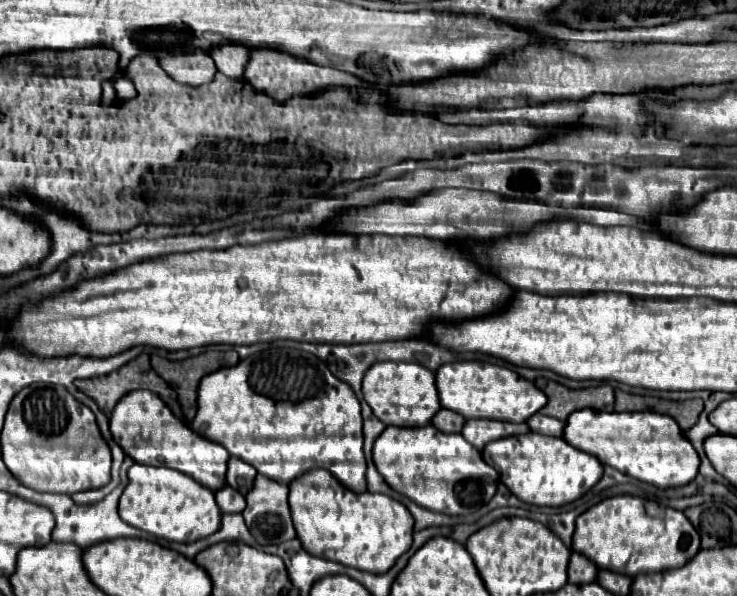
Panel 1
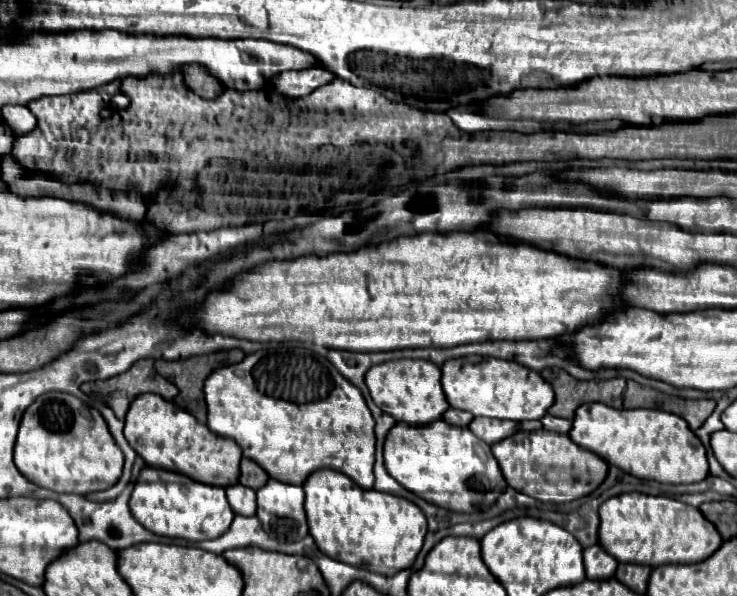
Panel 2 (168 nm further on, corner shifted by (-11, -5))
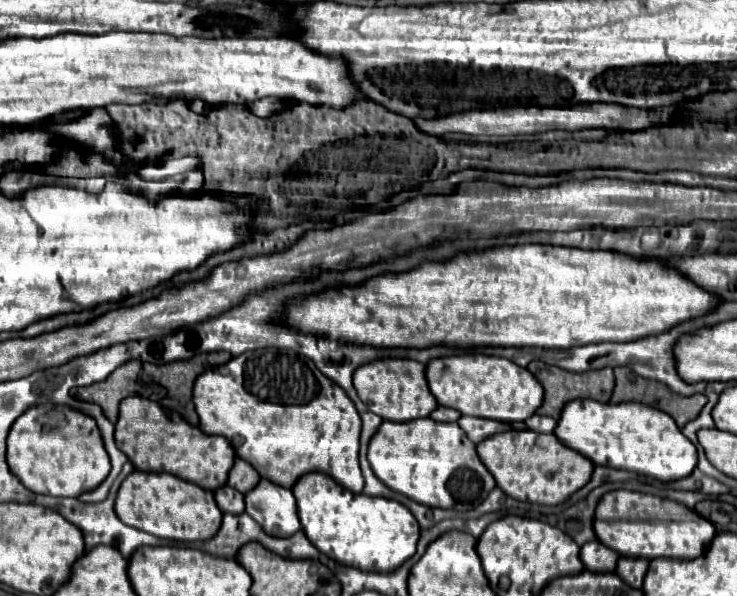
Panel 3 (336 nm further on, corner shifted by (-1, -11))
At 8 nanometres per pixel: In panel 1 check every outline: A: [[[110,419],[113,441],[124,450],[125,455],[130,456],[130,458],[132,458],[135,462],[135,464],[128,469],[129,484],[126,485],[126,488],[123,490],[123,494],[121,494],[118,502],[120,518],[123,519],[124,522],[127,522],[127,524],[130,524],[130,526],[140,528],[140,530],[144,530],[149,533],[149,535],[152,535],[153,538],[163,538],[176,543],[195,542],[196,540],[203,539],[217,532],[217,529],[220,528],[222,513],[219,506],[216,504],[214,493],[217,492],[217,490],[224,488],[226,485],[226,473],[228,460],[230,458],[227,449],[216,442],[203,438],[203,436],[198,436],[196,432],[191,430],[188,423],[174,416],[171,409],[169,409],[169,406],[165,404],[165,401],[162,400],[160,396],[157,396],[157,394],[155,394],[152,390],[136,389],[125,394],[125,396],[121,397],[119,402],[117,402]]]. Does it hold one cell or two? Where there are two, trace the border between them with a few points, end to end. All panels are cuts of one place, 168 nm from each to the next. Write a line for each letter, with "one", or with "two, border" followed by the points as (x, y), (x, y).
A: two, border (135, 463), (140, 462), (147, 465), (164, 464), (174, 469), (179, 469), (214, 492)

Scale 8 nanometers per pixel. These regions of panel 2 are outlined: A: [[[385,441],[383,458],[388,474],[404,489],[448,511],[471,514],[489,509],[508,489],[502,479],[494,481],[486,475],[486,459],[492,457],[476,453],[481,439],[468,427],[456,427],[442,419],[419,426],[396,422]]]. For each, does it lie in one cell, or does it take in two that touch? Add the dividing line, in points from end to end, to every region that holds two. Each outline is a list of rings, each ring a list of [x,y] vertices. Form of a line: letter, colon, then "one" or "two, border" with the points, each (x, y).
A: one

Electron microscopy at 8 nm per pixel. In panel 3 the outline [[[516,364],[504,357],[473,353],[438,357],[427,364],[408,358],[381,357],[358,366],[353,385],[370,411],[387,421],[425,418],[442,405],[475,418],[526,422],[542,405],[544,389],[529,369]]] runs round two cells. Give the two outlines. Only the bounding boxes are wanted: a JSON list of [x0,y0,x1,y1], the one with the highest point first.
[[425,353,544,422],[353,357,439,422]]

